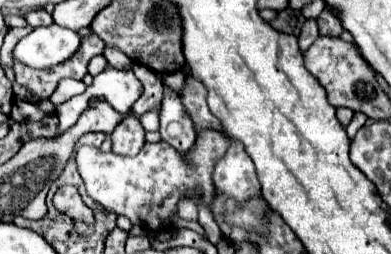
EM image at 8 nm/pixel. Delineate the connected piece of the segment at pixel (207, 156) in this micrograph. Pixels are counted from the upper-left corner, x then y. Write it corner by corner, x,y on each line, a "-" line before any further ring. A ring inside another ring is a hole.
202,128
198,130
196,142
186,152
186,156
172,148
168,142
146,142
144,148
132,158
112,152
104,154
92,146
80,146
76,152
76,160
86,192
94,198
94,202
102,204
114,214
126,216
132,224
140,224
154,234
172,226
182,198
194,200
196,206
204,204
212,210
212,202
218,198
212,170
216,160
226,154
228,146
230,140
224,138
222,132

